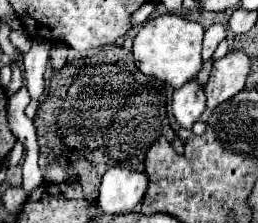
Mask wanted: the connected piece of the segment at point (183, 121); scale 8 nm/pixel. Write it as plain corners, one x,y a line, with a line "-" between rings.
197,79
173,91
173,115
183,129
191,129
191,125
201,117
203,111
205,111
205,93
203,85
197,83

